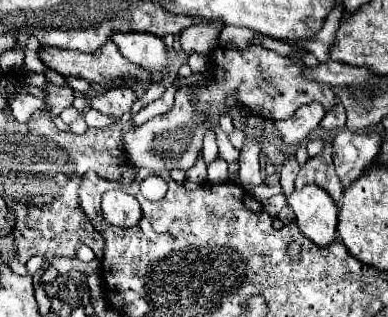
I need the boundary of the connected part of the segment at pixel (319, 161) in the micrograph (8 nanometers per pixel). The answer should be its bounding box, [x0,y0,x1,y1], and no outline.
[296,142,344,206]

